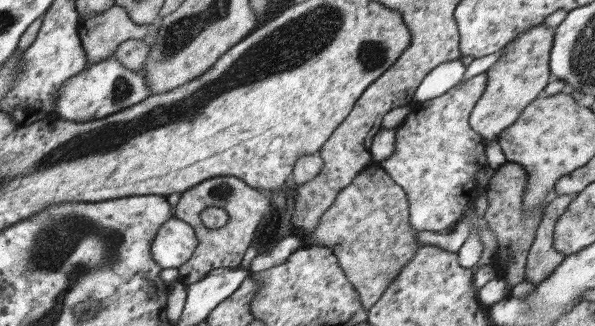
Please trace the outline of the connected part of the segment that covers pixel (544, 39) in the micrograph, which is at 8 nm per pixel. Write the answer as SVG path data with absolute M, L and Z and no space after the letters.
M544 21L531 26L509 41L503 47L503 56L486 71L489 75L487 87L470 115L470 127L485 141L497 139L505 129L513 125L520 118L521 112L541 96L546 85L553 79L549 65L553 37L555 29L545 26Z

